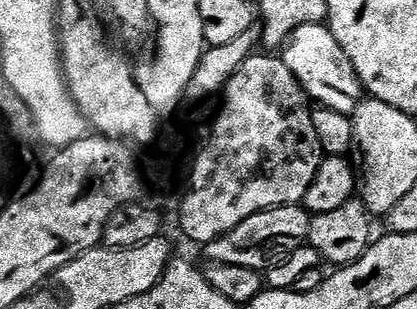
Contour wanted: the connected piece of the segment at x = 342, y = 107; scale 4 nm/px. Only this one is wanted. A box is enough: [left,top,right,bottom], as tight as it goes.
[281,23,363,117]

